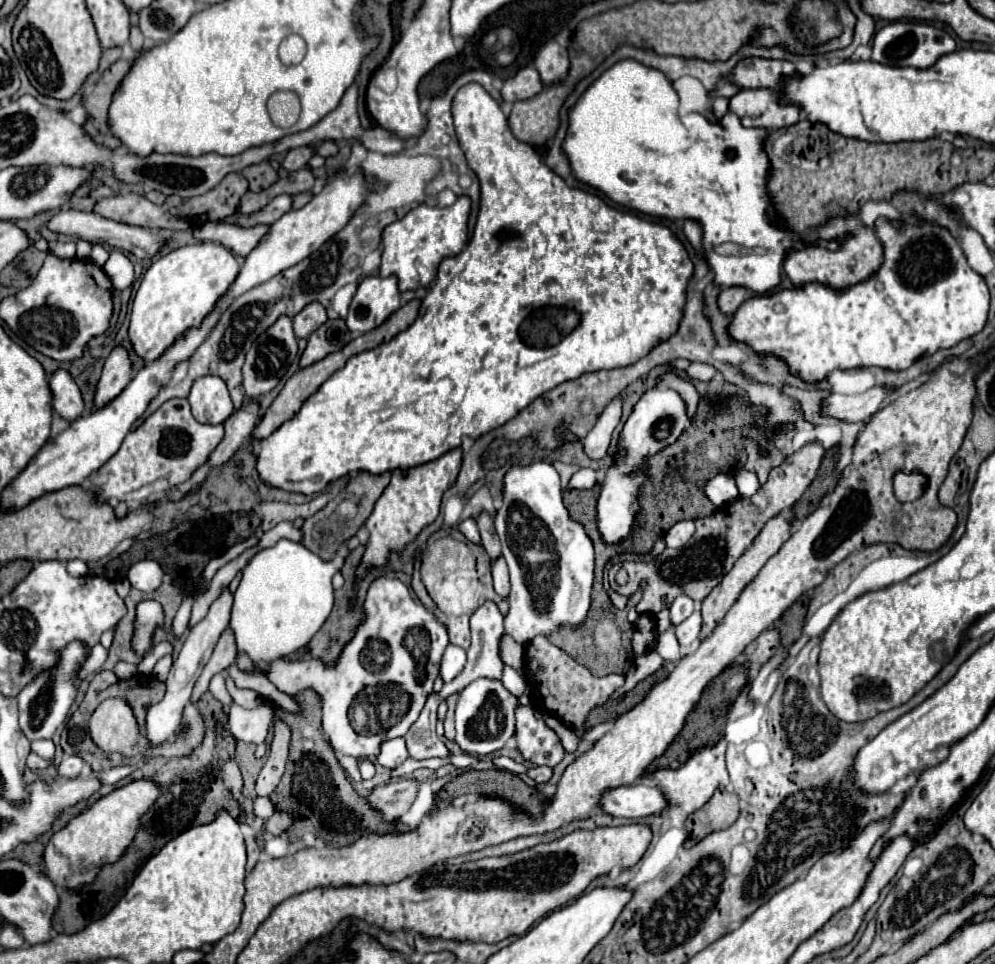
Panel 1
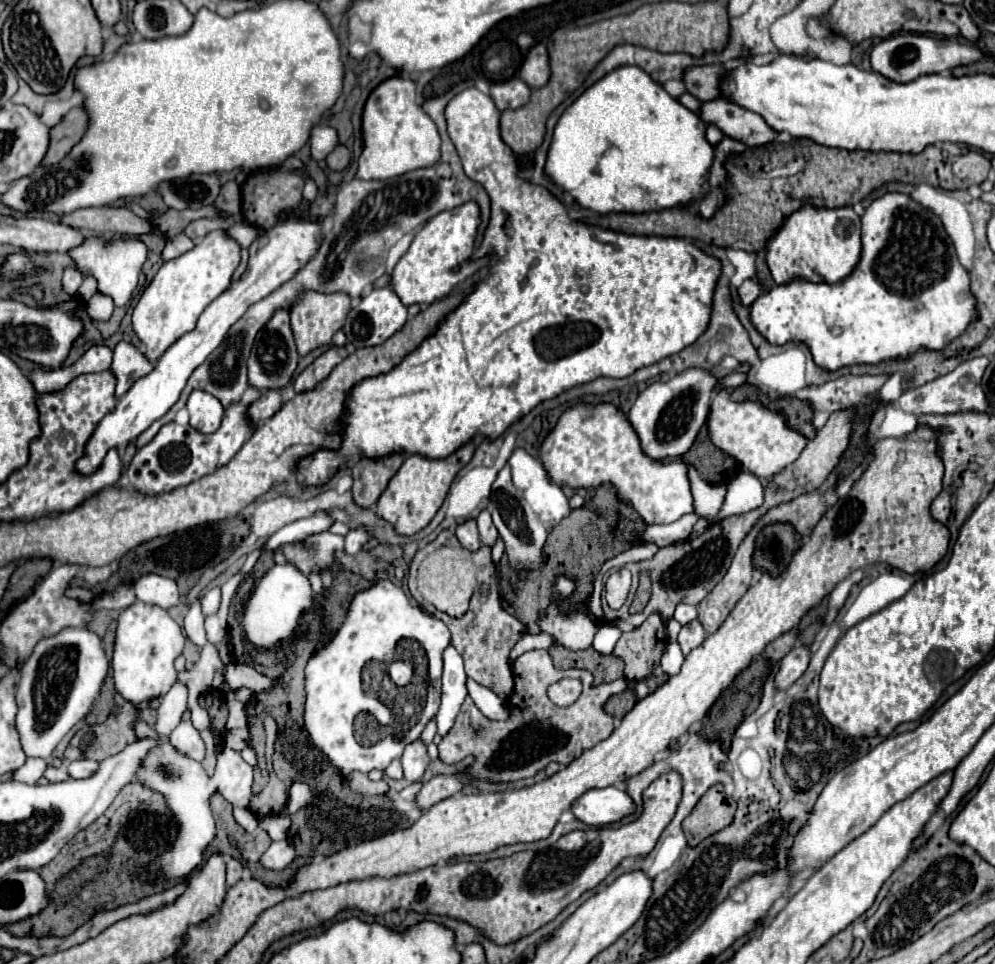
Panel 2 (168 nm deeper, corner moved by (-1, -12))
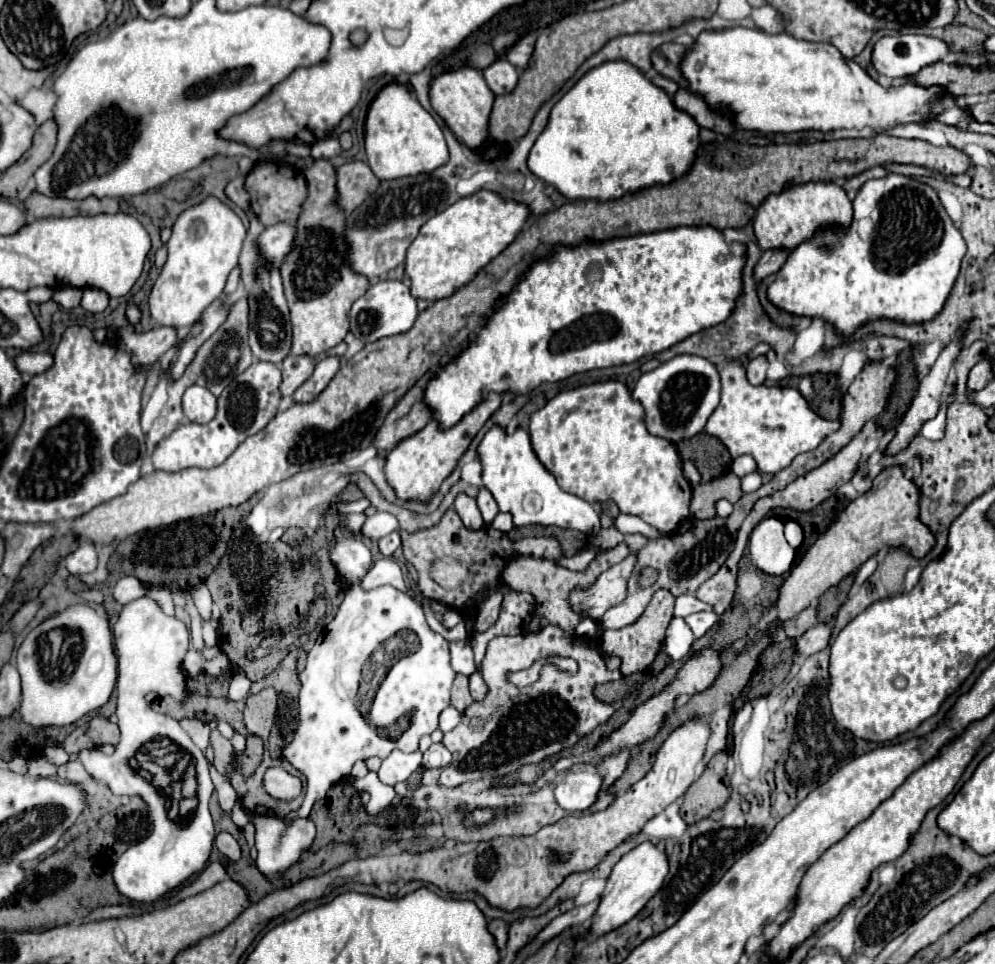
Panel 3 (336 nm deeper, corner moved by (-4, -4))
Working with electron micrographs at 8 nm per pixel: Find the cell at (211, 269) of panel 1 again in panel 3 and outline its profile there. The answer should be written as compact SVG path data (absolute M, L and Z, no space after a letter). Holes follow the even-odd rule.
M207 198L203 204L185 210L173 224L173 234L167 242L169 258L149 292L153 322L175 330L197 322L197 316L223 294L227 276L239 262L245 234L241 218L217 198Z

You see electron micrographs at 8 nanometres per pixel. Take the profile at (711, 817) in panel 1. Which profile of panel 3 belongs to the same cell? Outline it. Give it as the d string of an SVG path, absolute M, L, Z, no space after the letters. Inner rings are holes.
M717 754L703 776L685 792L681 806L681 818L687 824L697 824L699 820L711 816L711 812L723 808L731 796L729 778L725 774L727 754ZM721 764L721 766L719 766Z

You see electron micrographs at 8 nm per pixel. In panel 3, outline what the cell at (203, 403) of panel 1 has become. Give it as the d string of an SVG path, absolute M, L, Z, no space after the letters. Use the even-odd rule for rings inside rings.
M189 386L183 396L183 412L191 422L207 424L217 414L217 398L205 386Z

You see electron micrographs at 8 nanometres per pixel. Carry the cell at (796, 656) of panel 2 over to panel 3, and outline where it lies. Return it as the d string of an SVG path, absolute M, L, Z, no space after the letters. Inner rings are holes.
M815 624L813 628L809 628L797 640L797 652L801 656L811 656L811 654L823 650L829 644L829 636L831 636L831 626L827 626L827 624Z

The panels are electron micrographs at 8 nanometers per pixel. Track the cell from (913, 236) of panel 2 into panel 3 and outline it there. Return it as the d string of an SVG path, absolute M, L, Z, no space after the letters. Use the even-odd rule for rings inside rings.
M887 174L885 178L867 180L863 184L863 188L857 194L857 200L853 200L853 224L847 230L843 230L843 228L821 230L811 240L803 242L789 254L789 258L785 260L781 270L775 274L775 280L769 284L767 298L775 308L785 310L793 316L807 316L807 318L819 318L819 320L829 322L839 336L853 336L861 326L865 326L867 322L875 322L875 320L895 320L901 324L925 324L925 322L933 320L935 316L939 316L943 306L947 304L951 290L955 286L955 280L959 276L963 256L965 256L965 240L963 240L961 232L957 232L957 228L953 228L953 222L949 220L945 208L941 206L939 198L937 198L937 192L931 186L927 186L925 182L921 182L919 178L909 178L903 174Z

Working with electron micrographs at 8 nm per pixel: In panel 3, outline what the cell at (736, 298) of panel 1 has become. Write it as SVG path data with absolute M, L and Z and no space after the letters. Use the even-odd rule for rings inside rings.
M767 250L767 252L763 252L763 256L759 258L759 262L753 270L755 282L761 282L763 278L767 278L771 274L777 274L787 256L789 256L787 250Z

